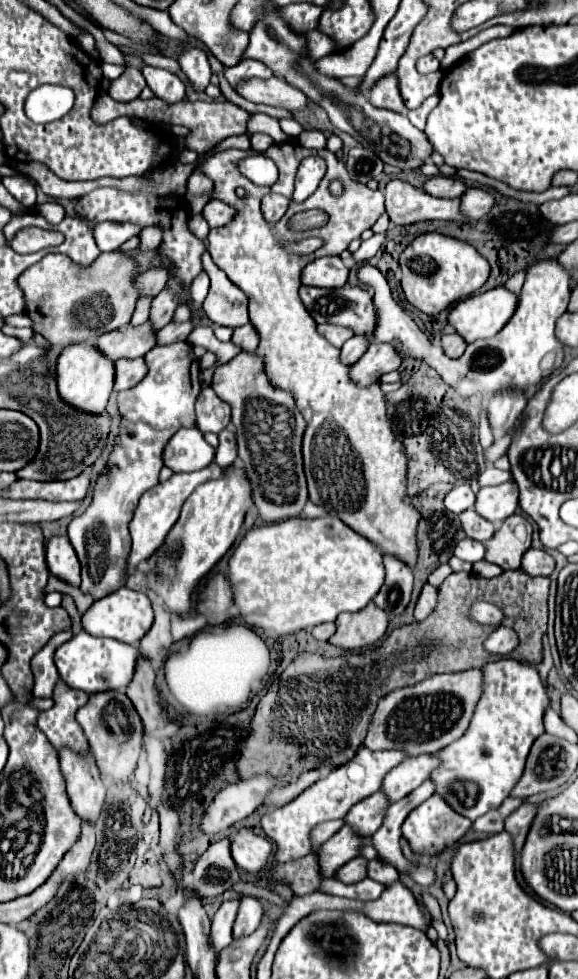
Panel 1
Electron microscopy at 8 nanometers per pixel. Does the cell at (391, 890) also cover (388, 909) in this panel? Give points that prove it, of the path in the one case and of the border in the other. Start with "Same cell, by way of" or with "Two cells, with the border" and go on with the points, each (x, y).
Same cell, by way of (388, 900)

